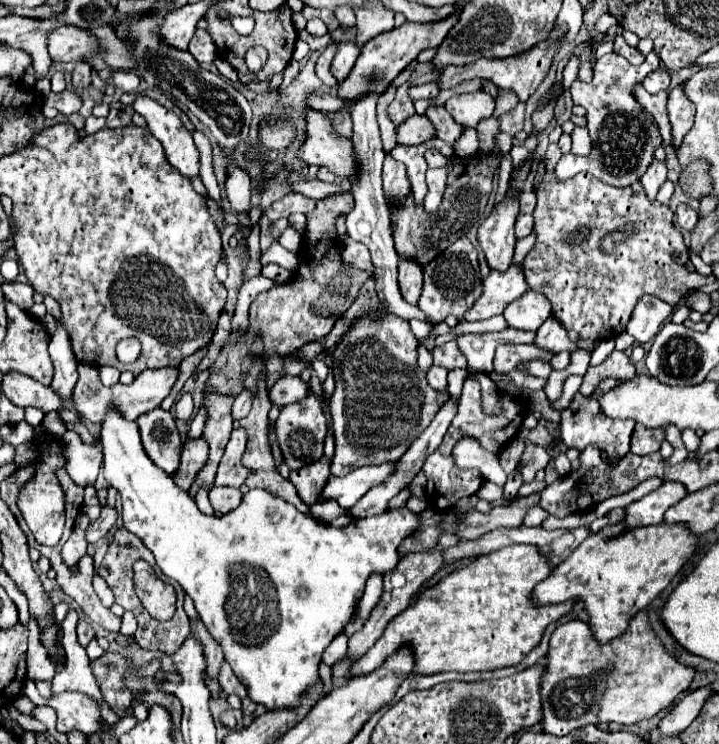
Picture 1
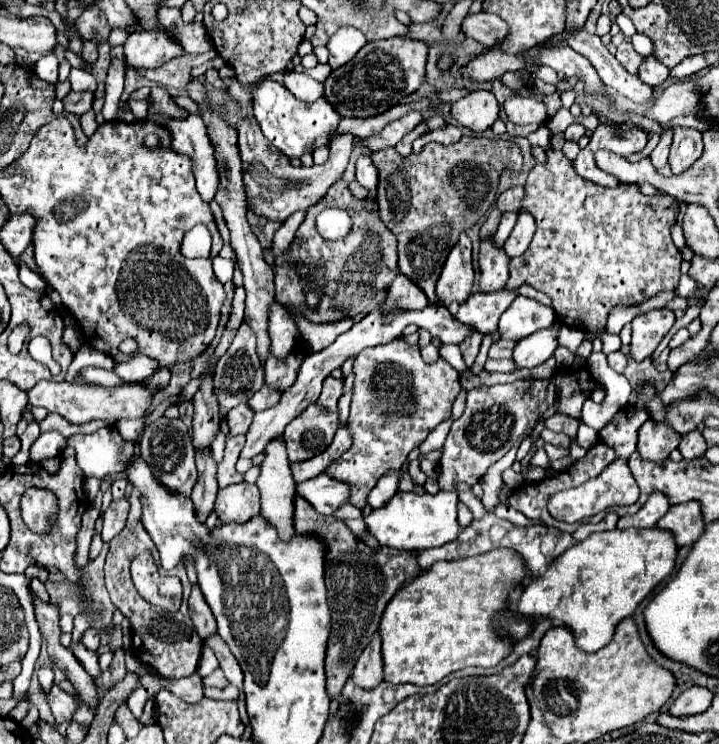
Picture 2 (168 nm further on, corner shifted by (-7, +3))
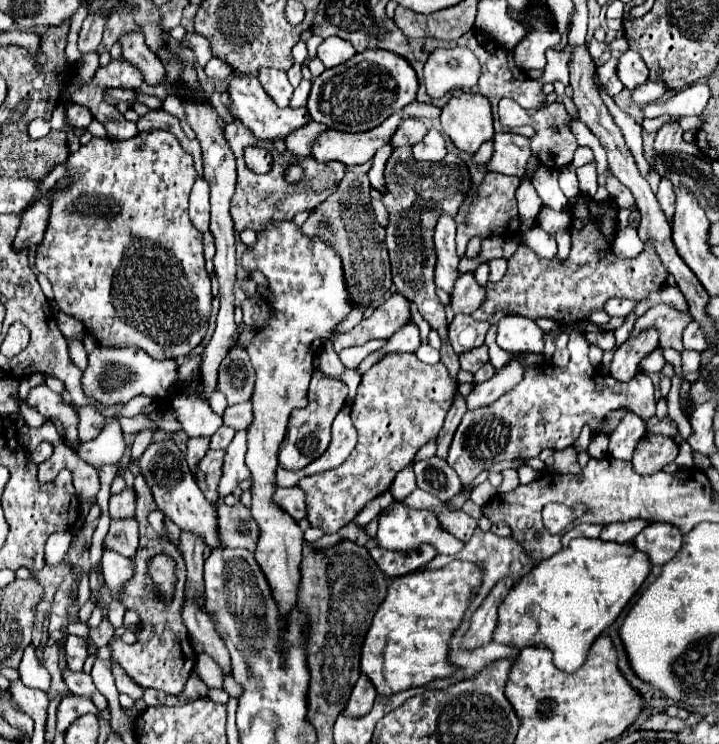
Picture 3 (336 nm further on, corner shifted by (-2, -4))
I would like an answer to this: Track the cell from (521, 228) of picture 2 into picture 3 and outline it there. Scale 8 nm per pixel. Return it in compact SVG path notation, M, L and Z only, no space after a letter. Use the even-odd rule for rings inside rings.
M492 259L488 265L490 265L490 281L492 283L500 281L506 273L506 259Z

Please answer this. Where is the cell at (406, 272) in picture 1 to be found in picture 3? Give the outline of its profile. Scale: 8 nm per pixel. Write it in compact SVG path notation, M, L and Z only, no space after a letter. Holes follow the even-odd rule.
M394 293L378 309L374 309L370 319L362 319L350 331L336 333L332 337L334 351L340 353L346 347L364 345L370 339L388 339L394 331L398 331L408 321L410 321L408 303L406 303L406 299L400 293Z

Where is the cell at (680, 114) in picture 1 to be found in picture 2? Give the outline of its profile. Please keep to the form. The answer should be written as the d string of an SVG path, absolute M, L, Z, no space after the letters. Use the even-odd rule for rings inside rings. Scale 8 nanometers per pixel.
M673 126L673 144L669 154L669 166L673 174L685 172L703 152L703 134L693 128Z

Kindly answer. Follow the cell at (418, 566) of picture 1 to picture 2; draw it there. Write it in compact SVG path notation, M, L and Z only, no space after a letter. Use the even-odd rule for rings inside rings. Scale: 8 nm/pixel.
M375 630L369 646L361 652L353 668L353 682L361 688L375 688L383 680L383 658L381 658L381 634Z

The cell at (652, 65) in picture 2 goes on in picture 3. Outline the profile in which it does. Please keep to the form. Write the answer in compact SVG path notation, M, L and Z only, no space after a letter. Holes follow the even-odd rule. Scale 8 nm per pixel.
M626 51L616 65L616 75L622 81L622 85L626 89L636 89L638 85L642 85L644 81L648 81L648 67L646 63L640 59L640 55L636 55L634 51Z

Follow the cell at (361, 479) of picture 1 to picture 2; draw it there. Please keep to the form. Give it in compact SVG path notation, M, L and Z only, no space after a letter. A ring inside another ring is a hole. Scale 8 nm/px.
M319 474L313 480L297 486L297 492L317 508L321 514L335 514L343 504L349 502L351 488L349 484L331 478L329 474Z

